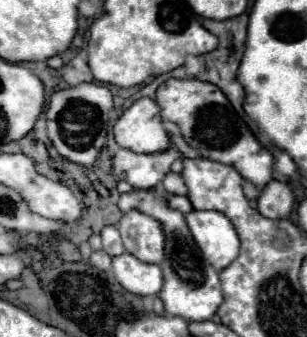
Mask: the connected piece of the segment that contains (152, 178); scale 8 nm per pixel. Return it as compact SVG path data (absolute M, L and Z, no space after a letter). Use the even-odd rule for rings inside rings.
M118 149L112 159L112 169L118 179L126 179L132 187L150 189L156 187L166 173L170 173L170 167L176 159L184 159L178 149L168 149L166 153L162 151L156 155Z

